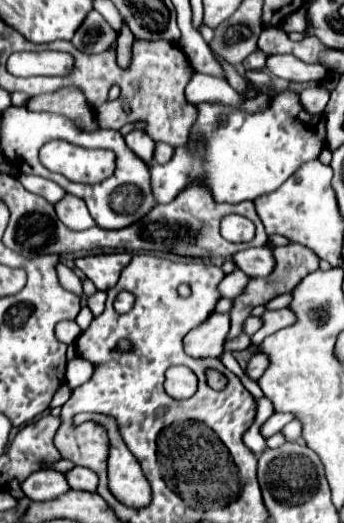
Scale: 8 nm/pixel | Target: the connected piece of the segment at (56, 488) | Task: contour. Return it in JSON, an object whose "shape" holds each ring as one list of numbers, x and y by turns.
{"shape":[[53,469,47,471,35,471,35,475,29,475,21,483,21,491,31,501,49,501,69,491,69,485,65,481,65,475]]}

